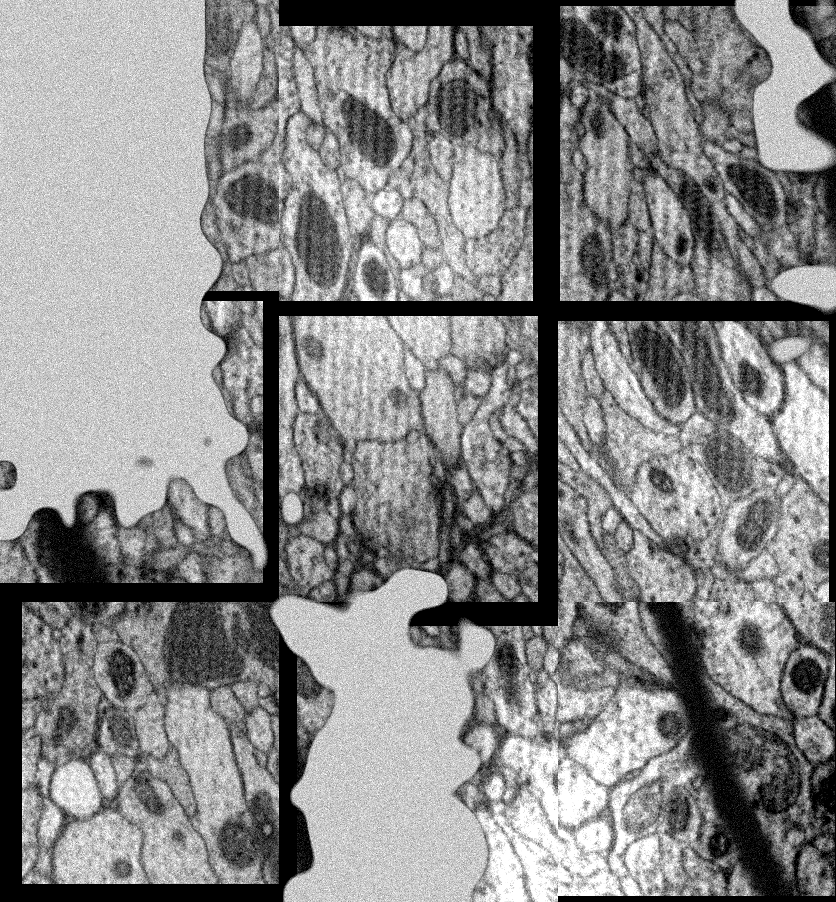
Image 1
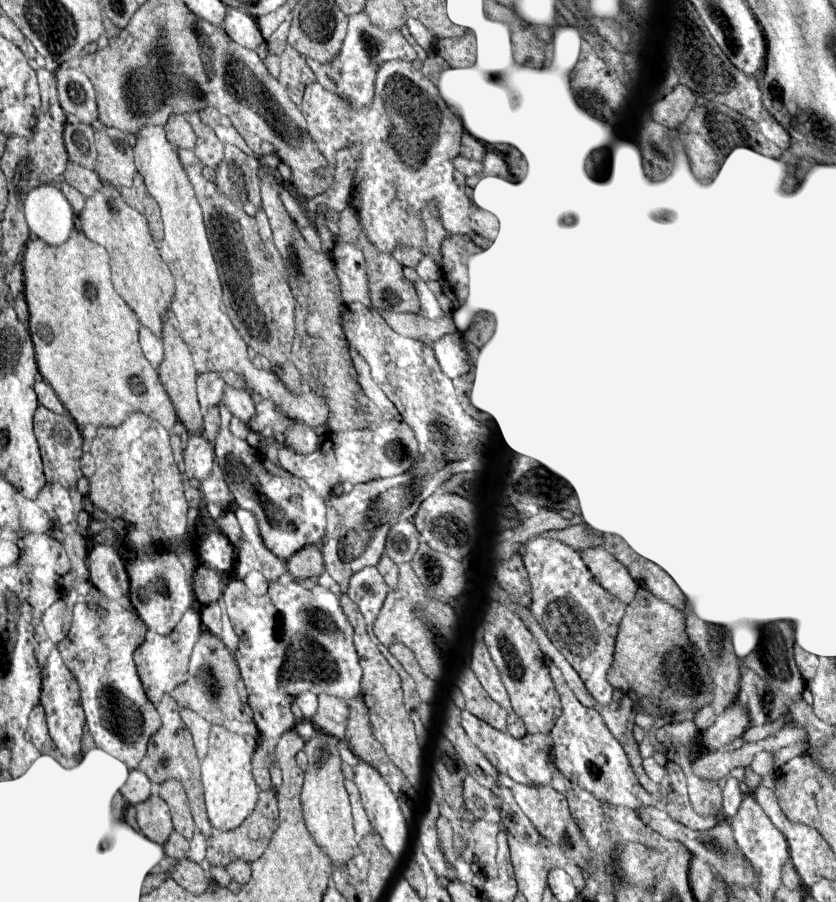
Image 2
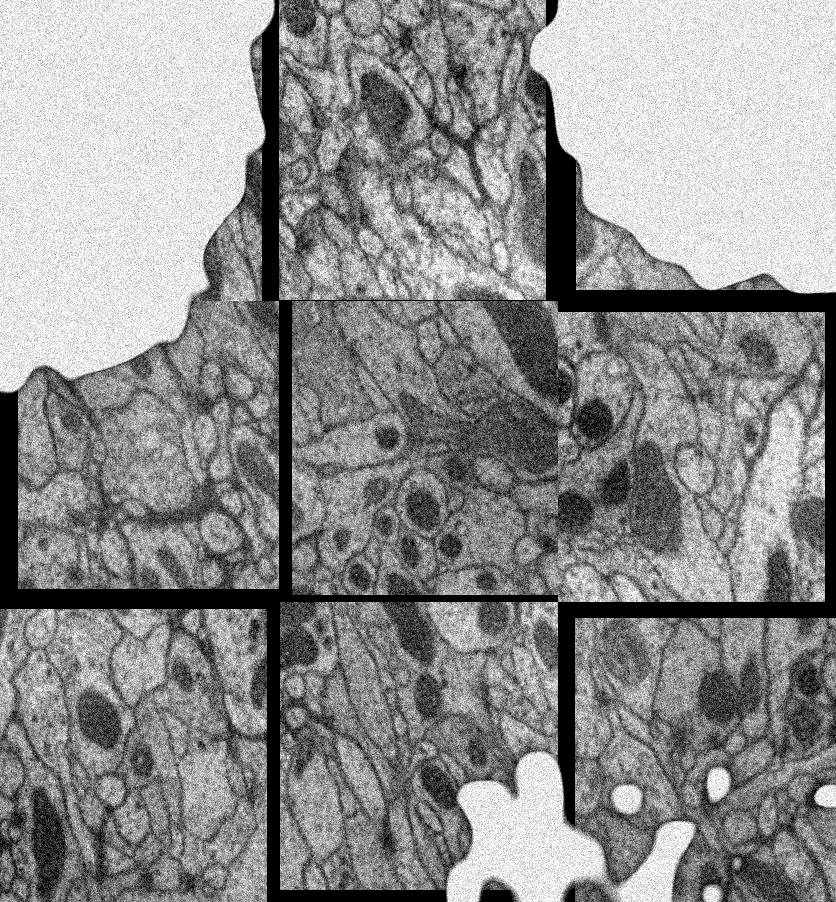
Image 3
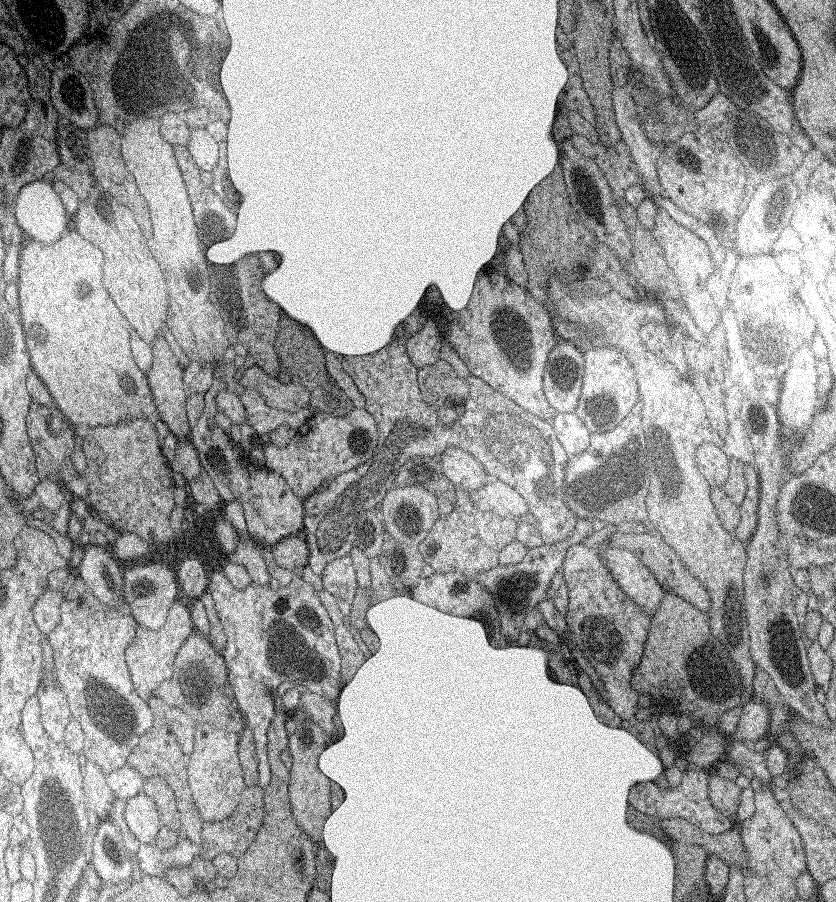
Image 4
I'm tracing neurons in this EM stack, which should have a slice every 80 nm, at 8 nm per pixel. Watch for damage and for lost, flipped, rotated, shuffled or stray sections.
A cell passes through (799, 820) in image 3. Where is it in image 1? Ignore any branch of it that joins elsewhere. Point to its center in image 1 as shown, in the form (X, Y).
(547, 885)

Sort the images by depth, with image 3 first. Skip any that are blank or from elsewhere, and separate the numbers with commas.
3, 2, 4, 1

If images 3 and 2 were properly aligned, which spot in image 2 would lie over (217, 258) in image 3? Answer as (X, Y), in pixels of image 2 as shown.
(246, 254)

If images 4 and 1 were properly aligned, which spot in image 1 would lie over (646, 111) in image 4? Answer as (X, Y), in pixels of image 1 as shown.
(624, 436)

